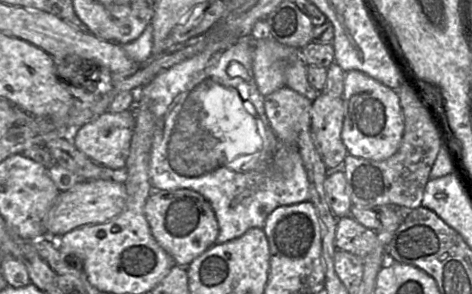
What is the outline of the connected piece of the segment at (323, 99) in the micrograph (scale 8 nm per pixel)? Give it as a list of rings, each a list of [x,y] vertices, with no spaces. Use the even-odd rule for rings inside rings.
[[[319,92],[312,101],[310,132],[327,169],[338,167],[348,155],[341,139],[343,121],[342,97],[332,97],[325,92]]]

